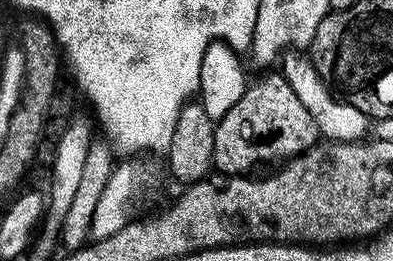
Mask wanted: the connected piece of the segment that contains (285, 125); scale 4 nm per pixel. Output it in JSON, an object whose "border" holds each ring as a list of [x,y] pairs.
{"border":[[[269,71],[264,75],[266,77],[261,77],[257,82],[246,84],[245,90],[243,91],[242,98],[239,99],[237,103],[223,117],[220,121],[214,124],[214,155],[213,155],[213,164],[212,168],[216,170],[218,174],[221,175],[249,175],[254,171],[260,170],[257,169],[260,165],[269,165],[272,161],[277,161],[276,163],[284,163],[292,158],[297,157],[300,153],[307,153],[310,149],[314,148],[318,144],[319,134],[316,129],[316,125],[313,119],[311,119],[311,114],[307,111],[307,107],[303,107],[302,103],[299,101],[295,91],[291,89],[287,79],[282,76],[280,72]]]}

